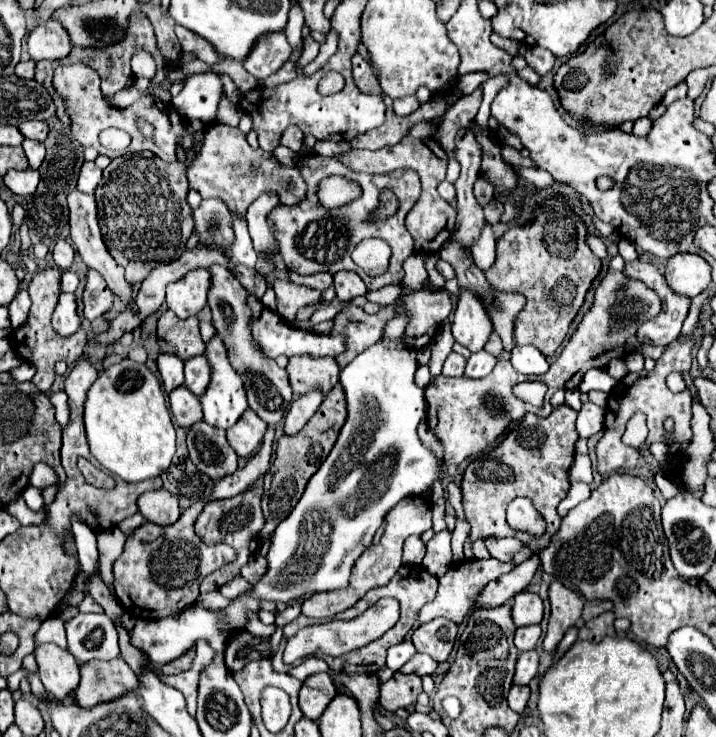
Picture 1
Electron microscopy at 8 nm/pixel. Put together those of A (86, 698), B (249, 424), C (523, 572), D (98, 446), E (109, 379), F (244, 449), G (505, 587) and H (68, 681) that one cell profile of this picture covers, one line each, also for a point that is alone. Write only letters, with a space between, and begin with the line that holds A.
A
B F
C G
D E
H

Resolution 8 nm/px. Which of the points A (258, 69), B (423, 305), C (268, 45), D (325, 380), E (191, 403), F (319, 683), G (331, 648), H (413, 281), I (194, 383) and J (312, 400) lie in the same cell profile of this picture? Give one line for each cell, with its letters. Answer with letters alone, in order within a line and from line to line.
A C
B
D
E
F
G
H
I
J

